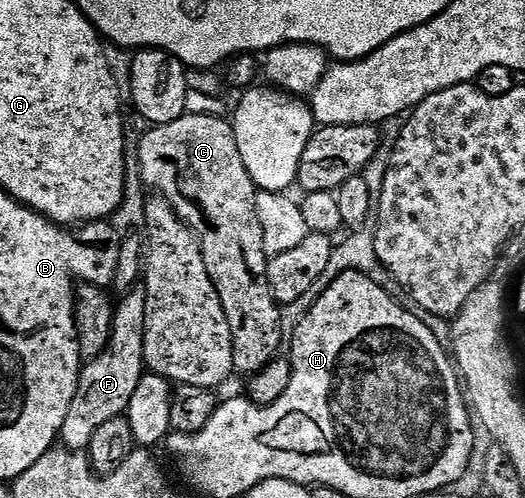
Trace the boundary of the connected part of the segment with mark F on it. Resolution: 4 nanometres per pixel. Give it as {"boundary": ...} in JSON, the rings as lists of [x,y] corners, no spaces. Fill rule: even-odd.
{"boundary":[[[132,286],[119,297],[120,300],[115,301],[110,342],[106,342],[106,350],[102,350],[98,358],[87,361],[81,367],[76,397],[74,402],[70,402],[70,410],[66,410],[66,422],[59,435],[63,447],[69,450],[87,449],[90,438],[94,438],[96,431],[105,422],[127,413],[130,398],[134,398],[134,389],[146,375],[144,335],[147,297],[148,292],[145,288]]]}

